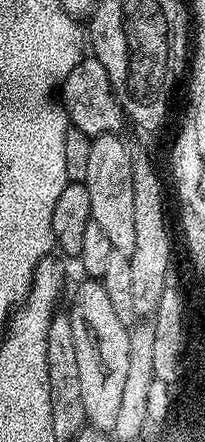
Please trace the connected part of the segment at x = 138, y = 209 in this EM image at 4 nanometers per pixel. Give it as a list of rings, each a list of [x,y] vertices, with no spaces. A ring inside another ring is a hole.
[[[144,156],[132,157],[134,182],[134,250],[130,254],[131,293],[139,297],[143,292],[159,294],[170,282],[168,267],[172,264],[172,236],[164,221],[164,184],[156,168]]]

